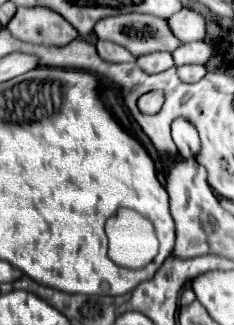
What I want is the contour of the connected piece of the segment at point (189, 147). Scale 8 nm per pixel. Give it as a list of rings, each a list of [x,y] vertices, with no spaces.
[[[176,120],[172,123],[171,135],[176,146],[178,146],[178,154],[182,158],[194,158],[198,154],[201,143],[192,124],[188,124],[186,120]]]

